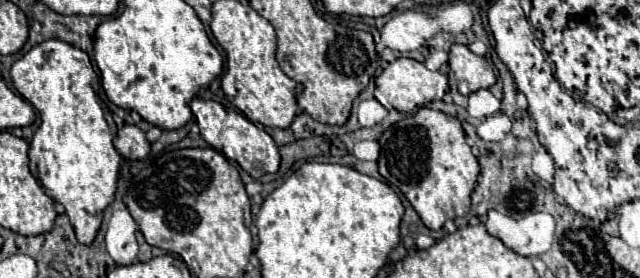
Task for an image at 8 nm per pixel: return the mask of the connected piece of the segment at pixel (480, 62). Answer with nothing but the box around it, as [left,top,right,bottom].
[448,44,496,96]

